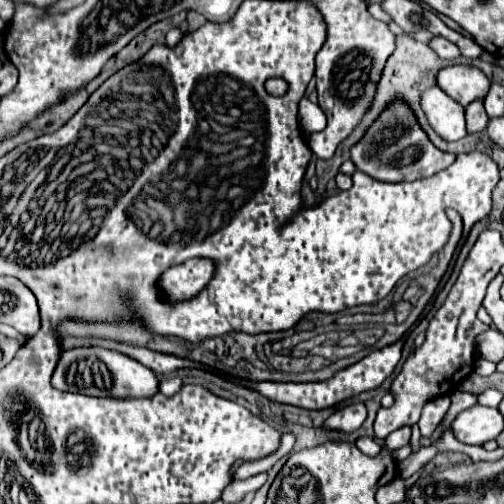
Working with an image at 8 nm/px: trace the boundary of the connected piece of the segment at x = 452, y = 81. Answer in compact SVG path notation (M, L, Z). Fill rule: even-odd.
M449 65L439 69L435 83L463 107L475 99L483 99L491 87L491 81L485 77L485 73L469 65Z

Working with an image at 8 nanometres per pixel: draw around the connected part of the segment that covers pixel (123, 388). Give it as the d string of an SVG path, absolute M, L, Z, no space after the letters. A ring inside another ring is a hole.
M73 347L63 349L51 377L51 385L59 391L83 393L93 397L153 397L159 389L157 375L139 361L103 347Z

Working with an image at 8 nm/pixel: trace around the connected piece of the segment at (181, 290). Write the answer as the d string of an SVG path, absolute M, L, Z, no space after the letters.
M189 259L181 265L167 269L161 277L161 287L175 301L177 301L177 297L179 297L179 301L187 299L187 297L191 299L209 283L207 279L211 279L213 273L215 273L215 267L211 261Z

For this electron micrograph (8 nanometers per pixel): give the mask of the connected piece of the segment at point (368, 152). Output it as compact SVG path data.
M395 101L385 113L371 125L365 137L351 149L351 159L359 171L367 173L369 177L385 183L401 183L401 181L415 181L417 177L431 177L443 169L447 169L453 161L453 153L439 151L427 135L421 131L415 115L409 107L401 101Z

